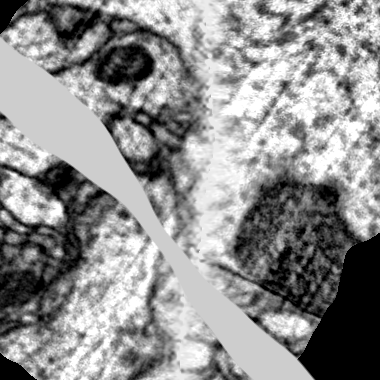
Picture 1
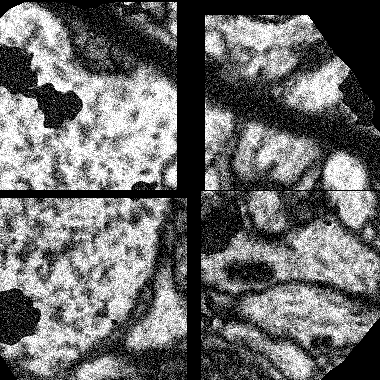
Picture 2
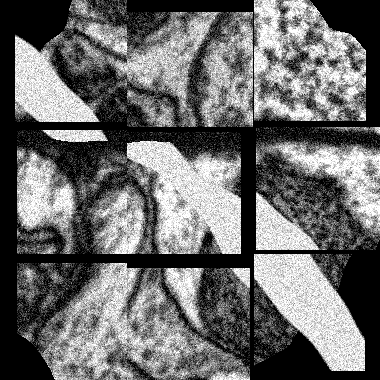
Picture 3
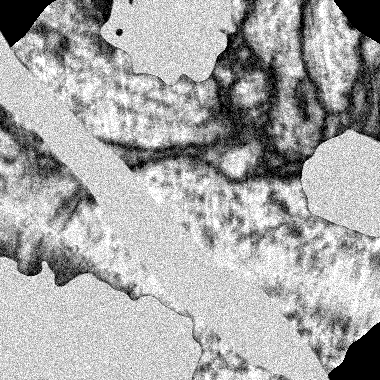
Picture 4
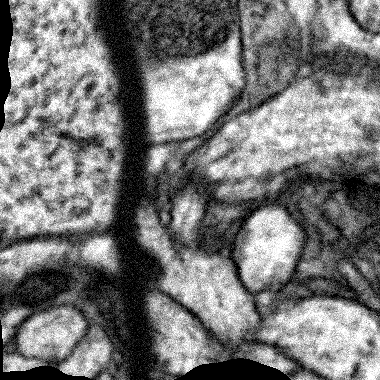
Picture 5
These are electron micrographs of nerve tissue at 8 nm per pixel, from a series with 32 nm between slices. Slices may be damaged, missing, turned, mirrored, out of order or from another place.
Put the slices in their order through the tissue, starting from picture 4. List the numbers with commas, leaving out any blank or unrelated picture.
4, 2, 5, 1, 3

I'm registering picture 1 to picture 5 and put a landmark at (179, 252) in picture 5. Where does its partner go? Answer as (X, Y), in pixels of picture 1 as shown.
(106, 103)

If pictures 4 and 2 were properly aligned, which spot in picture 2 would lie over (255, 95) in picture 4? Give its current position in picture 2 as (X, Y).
(261, 219)

